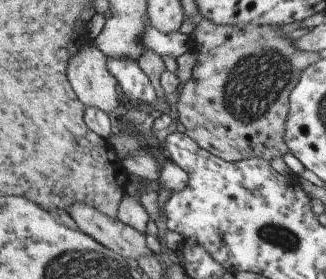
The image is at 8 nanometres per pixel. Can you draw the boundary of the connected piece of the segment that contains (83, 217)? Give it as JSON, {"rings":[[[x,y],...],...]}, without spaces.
{"rings":[[[71,204],[69,215],[78,228],[93,240],[119,254],[123,258],[141,260],[145,256],[158,256],[149,249],[145,235],[119,219],[105,216],[103,212],[87,204]]]}

